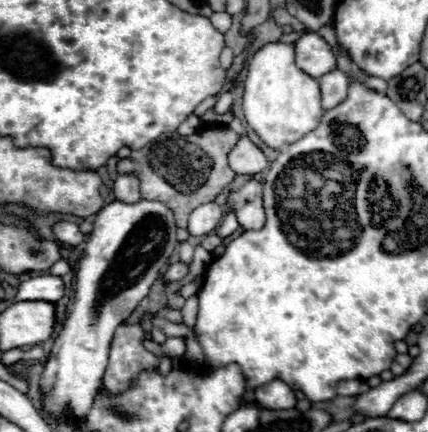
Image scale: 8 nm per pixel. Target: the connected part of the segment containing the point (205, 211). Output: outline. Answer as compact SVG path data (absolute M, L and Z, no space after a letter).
M215 202L203 204L203 206L195 208L189 216L189 234L207 236L217 230L217 226L223 222L223 218L225 218L225 210L219 204L215 204Z

